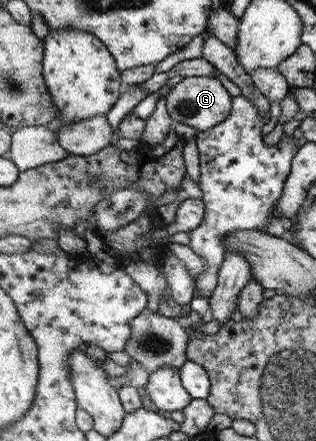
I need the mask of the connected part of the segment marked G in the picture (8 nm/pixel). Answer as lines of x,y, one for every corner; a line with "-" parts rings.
209,76
184,77
175,84
166,95
167,112
174,122
181,122
193,126
197,132
209,130
216,124
223,122
231,110
232,98
217,78

